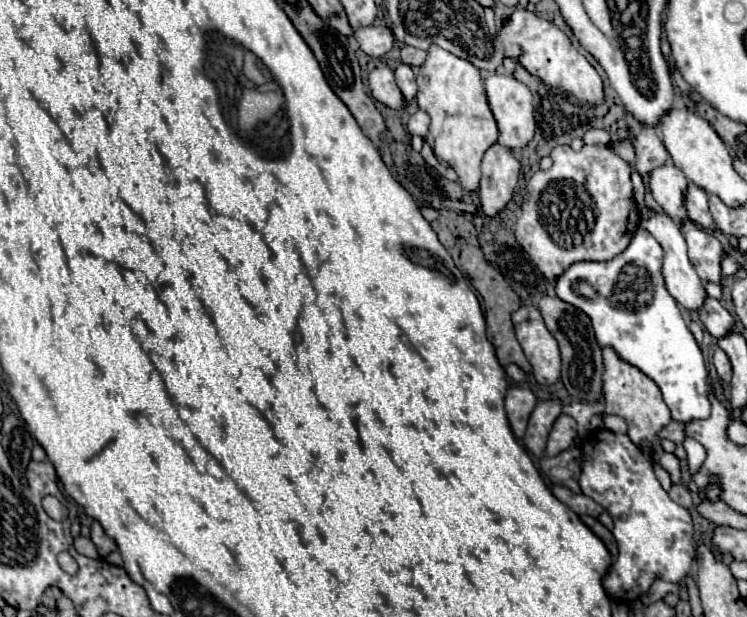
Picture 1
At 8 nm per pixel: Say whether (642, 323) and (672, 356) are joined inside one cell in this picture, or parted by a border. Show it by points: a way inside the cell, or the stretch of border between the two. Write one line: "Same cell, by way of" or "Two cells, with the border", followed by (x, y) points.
Same cell, by way of (666, 337)

